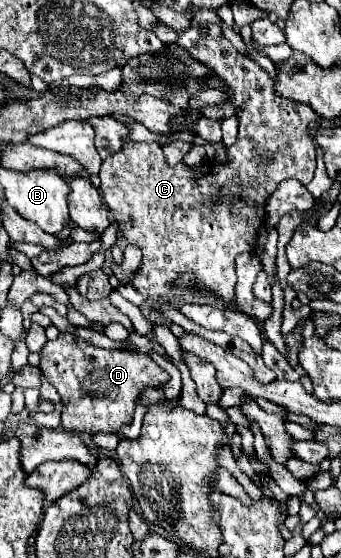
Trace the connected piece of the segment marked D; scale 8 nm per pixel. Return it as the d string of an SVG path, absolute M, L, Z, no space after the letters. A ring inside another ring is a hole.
M61 333L55 341L47 341L41 351L41 371L47 381L57 389L61 401L65 401L65 409L61 413L61 427L71 433L87 433L93 435L97 431L119 431L121 425L129 425L133 419L135 399L145 387L159 387L169 379L169 373L161 369L149 355L123 351L123 349L101 349L93 347L71 333Z

